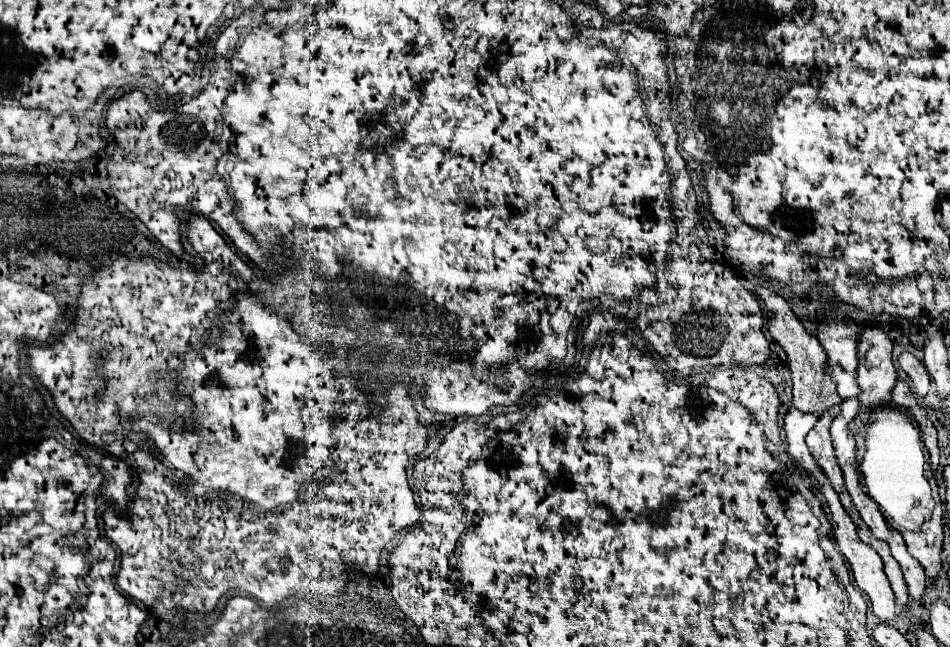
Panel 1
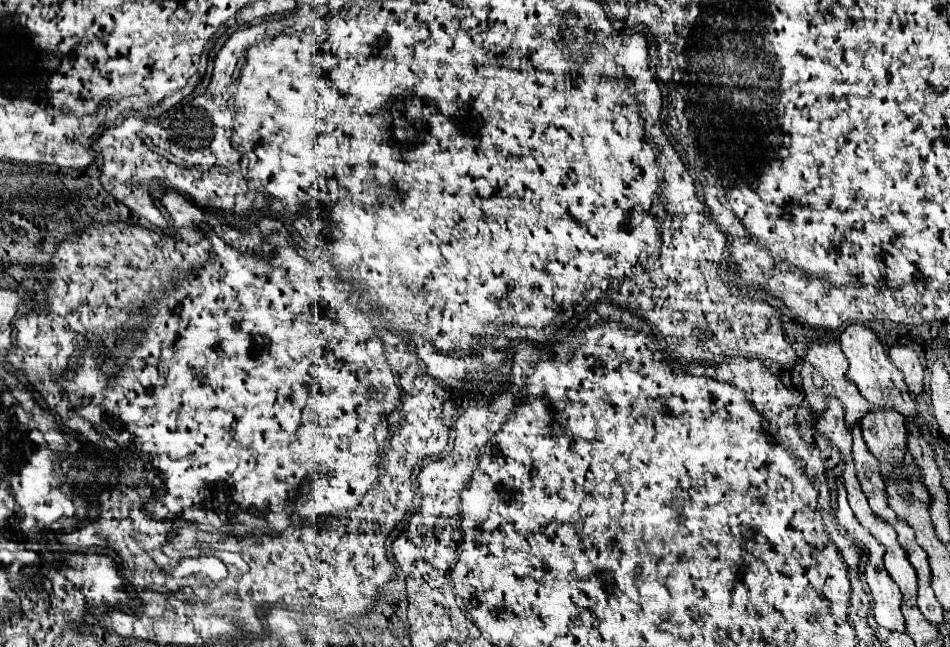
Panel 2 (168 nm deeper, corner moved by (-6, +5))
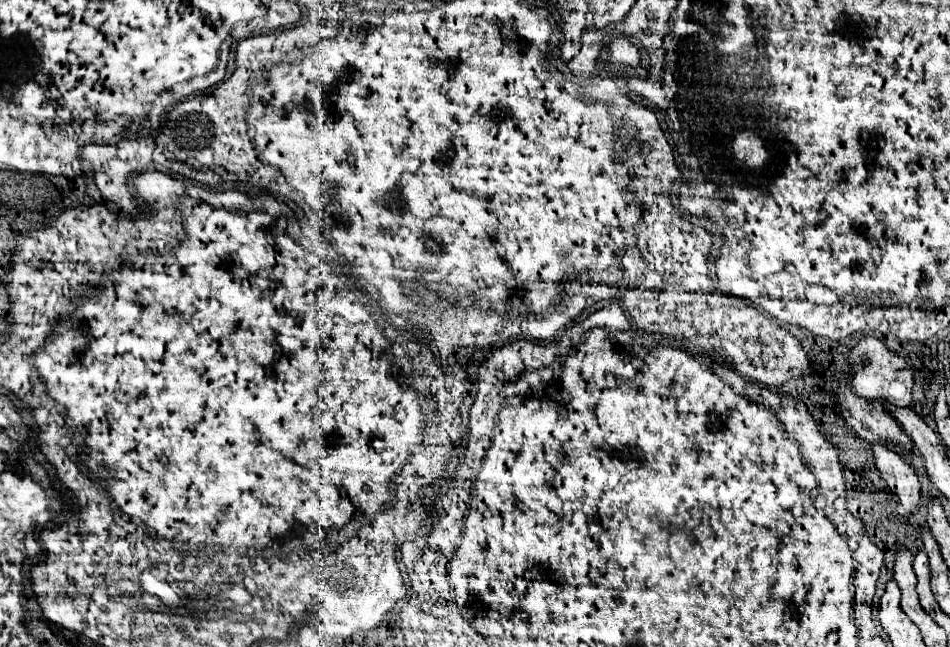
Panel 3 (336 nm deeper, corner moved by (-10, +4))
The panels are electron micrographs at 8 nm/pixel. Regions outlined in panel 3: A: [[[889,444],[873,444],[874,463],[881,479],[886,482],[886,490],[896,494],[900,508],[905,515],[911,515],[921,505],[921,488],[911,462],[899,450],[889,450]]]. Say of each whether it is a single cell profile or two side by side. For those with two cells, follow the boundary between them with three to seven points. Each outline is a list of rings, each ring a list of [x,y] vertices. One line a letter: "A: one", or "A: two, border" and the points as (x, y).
A: one

